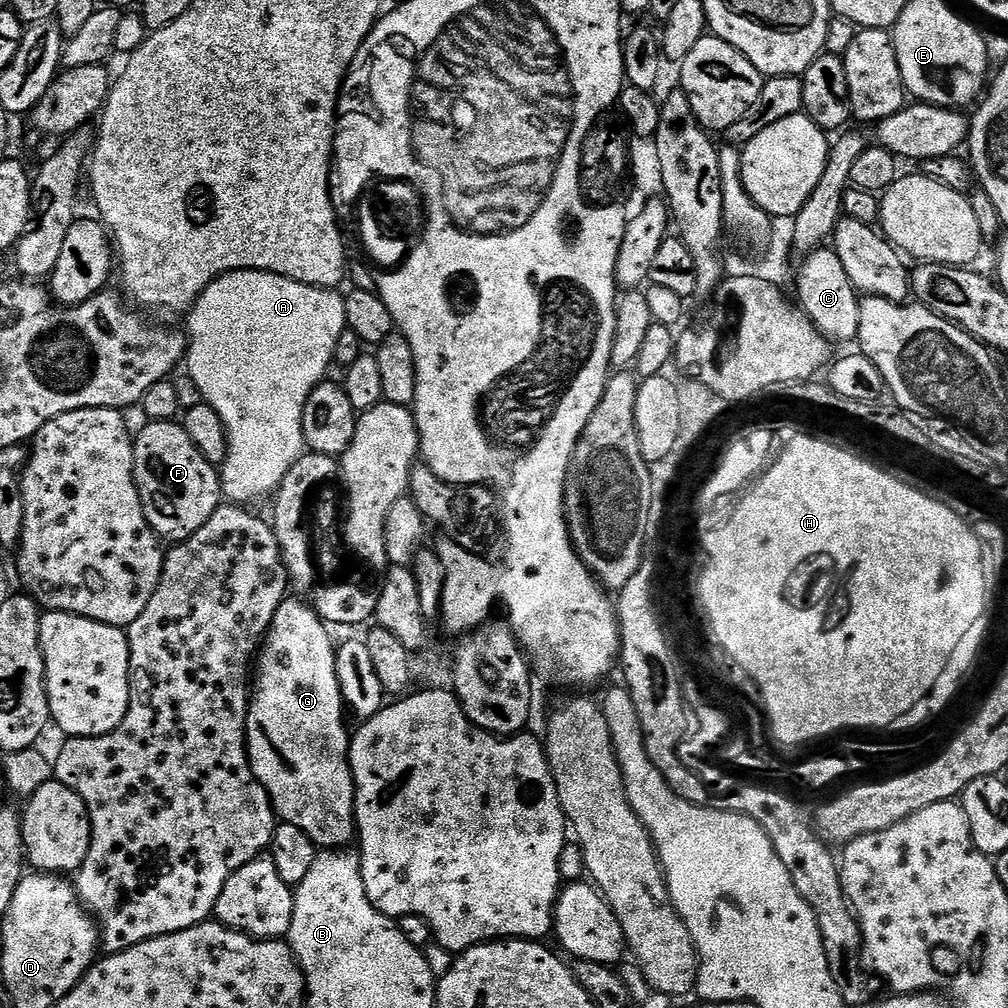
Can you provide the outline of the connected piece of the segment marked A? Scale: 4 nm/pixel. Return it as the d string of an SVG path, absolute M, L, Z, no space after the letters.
M243 268L241 272L226 272L214 282L210 282L210 286L206 286L204 293L192 305L186 319L188 319L186 375L194 378L194 386L202 390L204 403L215 410L218 418L222 418L228 435L228 453L219 469L223 495L233 504L252 506L255 500L260 500L263 496L271 497L275 493L282 478L286 478L286 470L290 470L290 466L294 466L294 462L298 462L298 458L306 451L302 430L302 410L306 410L306 398L310 398L310 394L317 386L325 383L327 376L324 375L327 374L328 367L333 367L334 346L338 346L338 334L342 334L348 326L344 296L331 288L319 288L302 282L294 282L290 278L280 276L277 272L259 272Z

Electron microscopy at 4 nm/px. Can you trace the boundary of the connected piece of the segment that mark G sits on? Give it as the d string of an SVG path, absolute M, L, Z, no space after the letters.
M285 598L278 606L278 610L268 627L268 632L264 635L258 649L258 659L254 664L254 691L248 701L248 730L246 733L248 763L252 765L252 772L256 776L256 781L268 791L268 796L272 799L272 807L283 823L298 826L298 830L302 830L302 834L306 834L315 842L317 849L343 848L351 845L351 840L353 843L358 829L356 826L356 783L352 781L352 769L350 767L350 732L344 729L346 709L338 686L338 674L336 673L337 645L333 643L330 634L327 632L327 626L321 620L315 607L309 601L308 604L304 601L307 599L296 599L300 600Z

